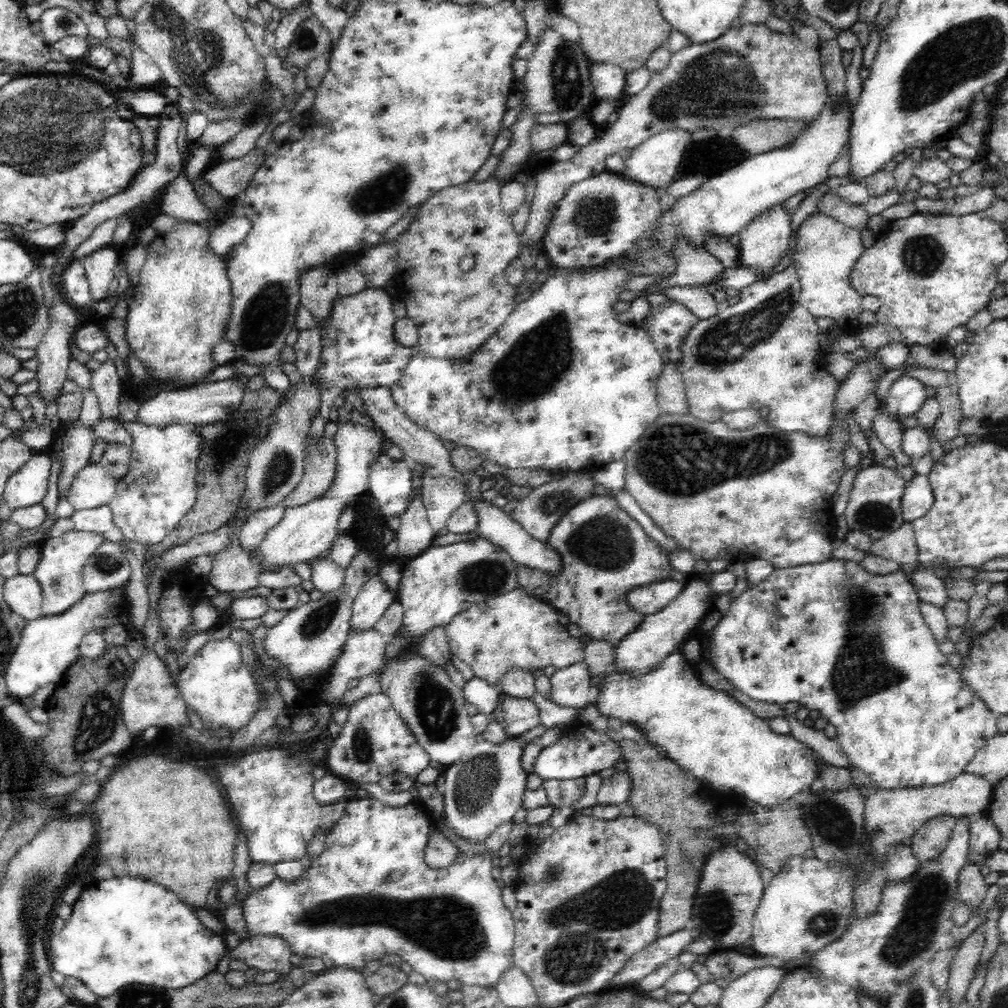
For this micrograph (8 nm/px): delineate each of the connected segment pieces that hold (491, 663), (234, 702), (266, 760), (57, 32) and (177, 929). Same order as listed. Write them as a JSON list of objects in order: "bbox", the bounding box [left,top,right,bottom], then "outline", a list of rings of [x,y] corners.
[{"bbox":[445,586,586,686],"outline":[[[517,586],[514,590],[500,596],[488,597],[476,602],[456,614],[452,622],[445,626],[445,635],[451,652],[470,666],[476,678],[482,678],[488,684],[497,686],[500,678],[510,668],[533,672],[536,668],[543,669],[545,666],[552,665],[562,669],[583,660],[586,644],[570,635],[567,626],[562,625],[558,620],[558,614],[559,611],[550,604],[530,596],[523,588]]]},{"bbox":[177,637,260,730],"outline":[[[230,637],[226,640],[210,639],[200,648],[179,672],[177,687],[187,706],[192,706],[204,722],[212,722],[208,726],[238,730],[250,722],[258,708],[260,686],[256,686],[250,668],[242,664],[240,644],[232,642]]]},{"bbox":[216,742,326,865],"outline":[[[316,742],[302,752],[290,752],[284,748],[260,748],[244,752],[234,760],[224,758],[216,768],[216,778],[224,786],[228,802],[242,822],[248,844],[248,855],[253,863],[276,865],[299,861],[307,854],[307,848],[319,829],[322,805],[315,800],[311,776],[312,762],[326,758],[326,744]]]},{"bbox":[39,6,88,43],"outline":[[[55,6],[46,9],[39,18],[41,24],[41,38],[47,43],[58,42],[61,38],[82,36],[88,38],[86,24],[76,13]]]},{"bbox":[48,876,229,997],"outline":[[[130,876],[94,882],[83,889],[73,904],[70,919],[49,940],[48,958],[51,970],[67,979],[81,980],[98,997],[112,996],[126,985],[148,984],[158,988],[184,988],[216,969],[218,960],[229,952],[225,938],[198,922],[192,906],[186,906],[177,894],[160,884]]]}]

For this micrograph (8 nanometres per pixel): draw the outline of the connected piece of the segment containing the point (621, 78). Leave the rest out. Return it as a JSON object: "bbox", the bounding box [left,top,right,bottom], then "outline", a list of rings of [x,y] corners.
{"bbox":[590,63,627,100],"outline":[[[593,63],[590,69],[590,82],[596,100],[610,98],[622,100],[624,96],[627,71],[608,63]]]}

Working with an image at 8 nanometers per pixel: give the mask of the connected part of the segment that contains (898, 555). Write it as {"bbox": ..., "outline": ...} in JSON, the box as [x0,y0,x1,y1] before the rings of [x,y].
{"bbox":[870,522,917,566],"outline":[[[904,522],[886,538],[875,540],[870,548],[870,554],[897,562],[902,566],[917,564],[916,533],[913,524]]]}

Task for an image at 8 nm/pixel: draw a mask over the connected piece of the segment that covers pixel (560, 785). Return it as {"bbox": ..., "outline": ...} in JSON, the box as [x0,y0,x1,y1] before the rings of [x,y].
{"bbox":[542,777,585,810],"outline":[[[585,777],[572,780],[546,780],[542,786],[548,805],[554,810],[562,806],[572,807],[585,793]]]}

